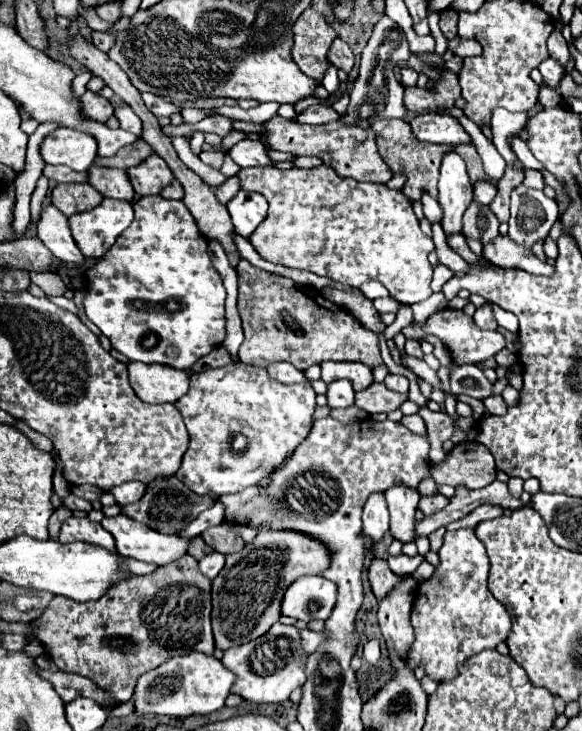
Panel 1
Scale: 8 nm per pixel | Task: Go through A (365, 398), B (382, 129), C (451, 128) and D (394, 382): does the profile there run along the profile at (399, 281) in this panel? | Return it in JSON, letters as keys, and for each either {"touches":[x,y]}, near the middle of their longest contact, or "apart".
{"A":"apart","B":{"touches":[406,196]},"C":"apart","D":"apart"}

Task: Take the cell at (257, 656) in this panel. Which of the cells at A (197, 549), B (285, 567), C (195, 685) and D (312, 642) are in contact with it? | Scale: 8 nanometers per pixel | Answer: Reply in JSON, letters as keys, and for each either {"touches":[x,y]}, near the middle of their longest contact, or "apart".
{"A":"apart","B":{"touches":[254,638]},"C":{"touches":[231,672]},"D":{"touches":[301,645]}}

